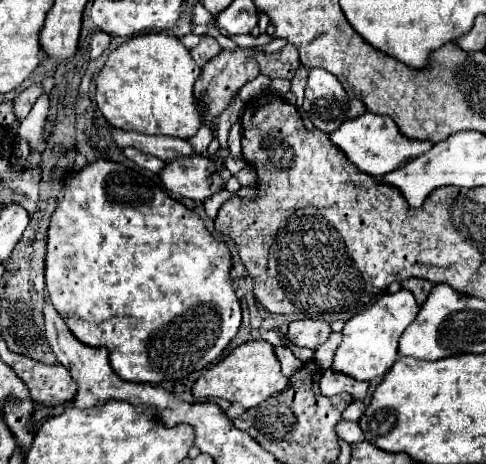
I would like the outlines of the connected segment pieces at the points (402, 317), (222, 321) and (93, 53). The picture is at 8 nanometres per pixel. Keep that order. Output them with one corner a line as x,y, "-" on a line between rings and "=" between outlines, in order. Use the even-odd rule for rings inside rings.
398,290
396,294
384,294
368,310
352,316
342,328
342,342
336,348
332,370
338,374
352,376
356,380
374,380
382,378
398,358
398,340
402,332
418,314
418,304
412,292
=
96,160
82,168
82,172
74,174
70,172
66,176
66,188
64,198
60,200
56,212
52,214
52,222
48,228
48,254
46,254
46,294
48,300
54,304
54,308
60,312
62,320
66,322
68,330
86,346
92,348
106,348
110,352
110,364
114,372
128,382
142,382
142,384
162,384
168,380
176,380
182,376
188,376
190,372
202,370
208,364
212,364
224,348
230,344
230,340
236,336
242,320
242,308
234,294
232,280
230,280
230,252
228,246
216,238
210,236
210,232
204,228
204,222
198,218
198,214
184,204
170,198
162,188
158,188
152,180
146,176
110,160
=
96,32
90,40
90,58
98,58
108,46
110,46
112,36
108,36
106,32

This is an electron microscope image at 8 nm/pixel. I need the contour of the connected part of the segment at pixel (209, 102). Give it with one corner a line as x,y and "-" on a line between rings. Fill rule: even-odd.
276,38
276,40
272,40
270,44
266,44
266,46
262,46
262,48
254,48
254,50
244,48
244,50
236,50
236,52
222,50
216,58
212,58
212,60
202,68
202,74
200,74
200,78
196,80
196,84
194,84
194,96
198,98
198,102
200,102
200,106
202,106
202,120
204,120
206,124
214,122
214,120
230,106
230,102
238,96
240,88
242,88
246,82
254,80
254,78
260,74
258,62
252,58
254,52
266,52
266,54
268,54
268,52
280,50
280,48
286,46
286,44
288,44
288,42
286,42
284,38

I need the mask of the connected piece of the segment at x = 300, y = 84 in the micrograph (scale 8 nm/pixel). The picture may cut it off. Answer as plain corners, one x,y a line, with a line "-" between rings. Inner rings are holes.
300,66
300,70
296,72
294,80
292,80
292,92
296,94
296,107
302,106
304,100
304,86
306,86
306,72
308,68

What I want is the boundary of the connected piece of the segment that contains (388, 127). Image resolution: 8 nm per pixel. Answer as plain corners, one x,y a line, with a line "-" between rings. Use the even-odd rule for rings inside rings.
364,112
358,118
346,120
338,130
330,134
332,144
336,144
344,156
364,174
370,174
374,178
380,178
400,166
404,166
412,156
420,156
420,152
426,152
432,148
432,142
420,142
420,140
408,140
404,138
394,120
390,116
380,116
380,114
370,114

